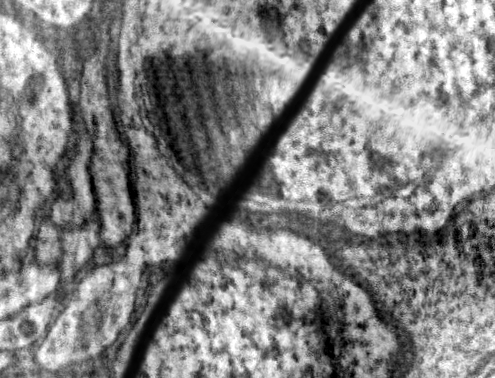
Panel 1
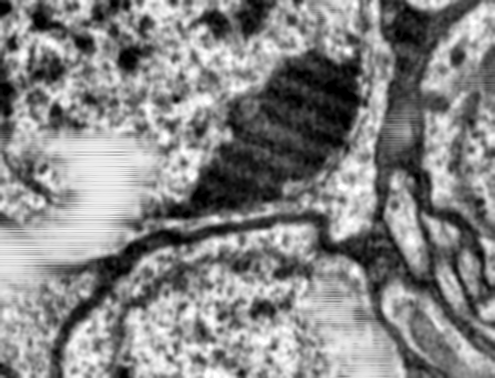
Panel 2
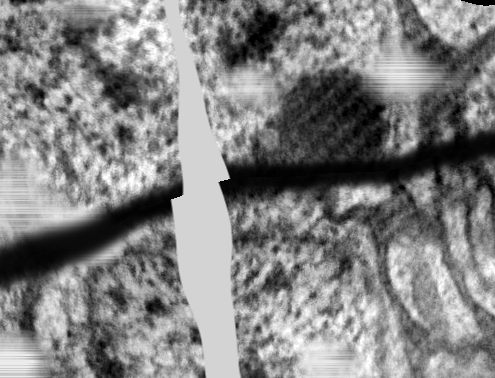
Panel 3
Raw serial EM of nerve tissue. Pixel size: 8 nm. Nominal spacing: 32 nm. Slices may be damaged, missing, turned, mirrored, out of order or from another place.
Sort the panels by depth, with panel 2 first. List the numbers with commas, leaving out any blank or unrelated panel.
2, 3, 1

